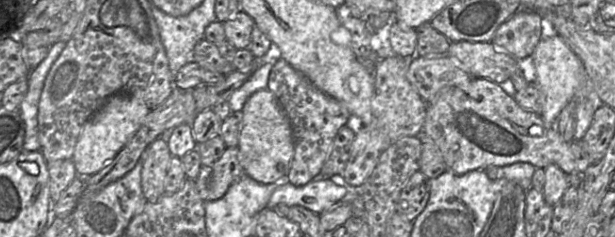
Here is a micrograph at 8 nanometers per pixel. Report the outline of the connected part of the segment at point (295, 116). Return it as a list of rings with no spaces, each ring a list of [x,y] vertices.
[[[279,58],[270,72],[268,87],[289,117],[294,137],[294,157],[286,180],[303,186],[320,175],[339,129],[350,121],[347,107],[315,87],[286,60]]]

